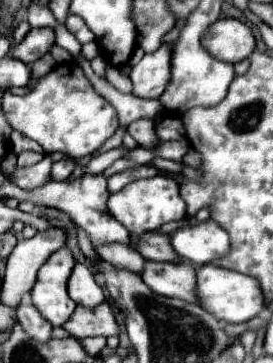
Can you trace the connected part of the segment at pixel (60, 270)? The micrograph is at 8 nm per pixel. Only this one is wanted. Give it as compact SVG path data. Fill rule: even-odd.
M67 247L55 251L39 269L31 291L33 305L51 325L63 325L75 311L75 301L67 293L67 281L75 267L75 259Z

